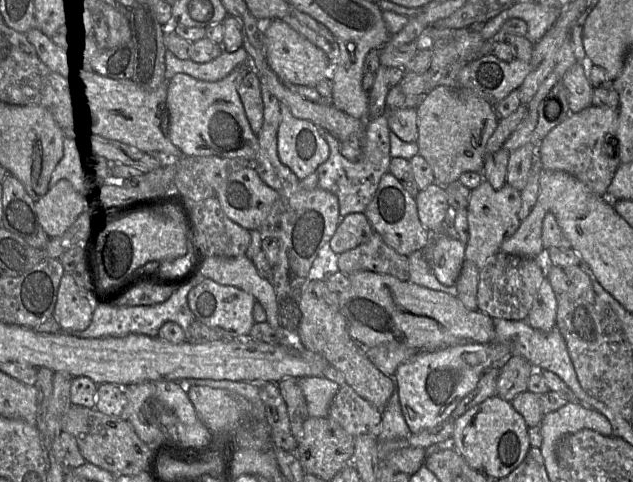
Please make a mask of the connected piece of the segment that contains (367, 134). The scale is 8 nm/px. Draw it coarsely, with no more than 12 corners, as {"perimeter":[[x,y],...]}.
{"perimeter":[[386,113],[366,119],[362,155],[346,159],[321,129],[329,158],[318,186],[343,218],[363,213],[391,162]]}

